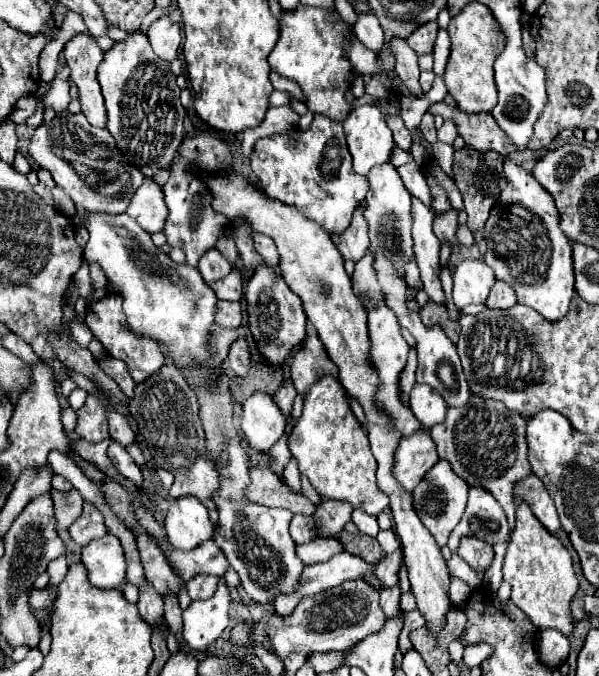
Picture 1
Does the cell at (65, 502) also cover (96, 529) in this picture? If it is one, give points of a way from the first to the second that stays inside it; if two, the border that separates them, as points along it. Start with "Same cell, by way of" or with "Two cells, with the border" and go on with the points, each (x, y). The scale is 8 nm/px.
Two cells, with the border (68, 530), (80, 518), (85, 501)

